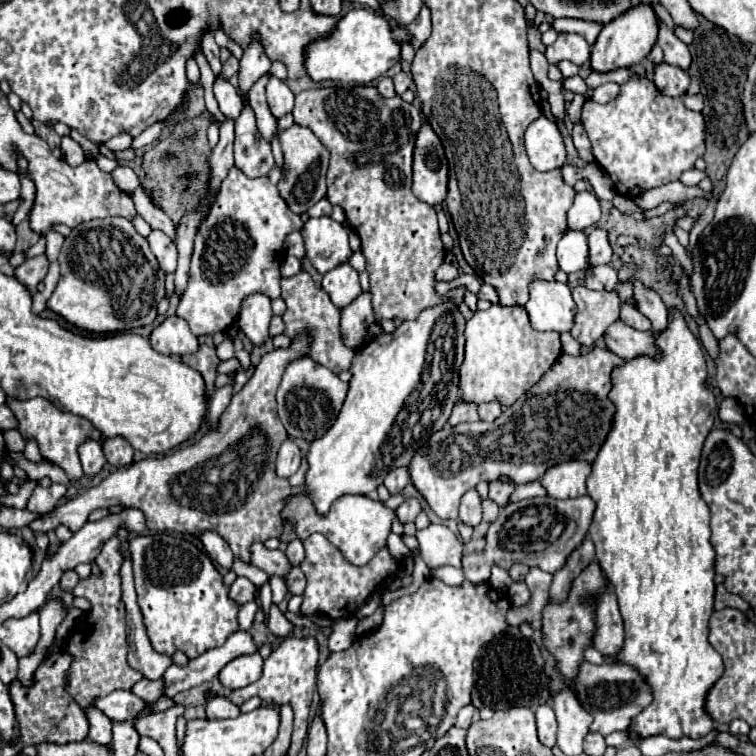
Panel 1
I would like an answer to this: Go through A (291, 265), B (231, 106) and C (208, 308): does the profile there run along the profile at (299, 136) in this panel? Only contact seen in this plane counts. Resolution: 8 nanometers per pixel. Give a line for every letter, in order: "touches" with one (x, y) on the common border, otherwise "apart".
A: apart
B: apart
C: touches (285, 201)

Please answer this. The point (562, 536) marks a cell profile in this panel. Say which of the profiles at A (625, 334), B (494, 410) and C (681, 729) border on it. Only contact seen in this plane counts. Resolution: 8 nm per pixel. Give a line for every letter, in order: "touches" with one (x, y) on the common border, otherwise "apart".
A: apart
B: apart
C: touches (593, 513)

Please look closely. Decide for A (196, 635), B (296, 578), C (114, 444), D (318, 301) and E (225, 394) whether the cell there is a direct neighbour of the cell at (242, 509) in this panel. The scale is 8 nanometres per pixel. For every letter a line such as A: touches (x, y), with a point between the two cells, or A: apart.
A: touches (163, 532)
B: apart
C: touches (125, 466)
D: touches (310, 340)
E: touches (222, 413)

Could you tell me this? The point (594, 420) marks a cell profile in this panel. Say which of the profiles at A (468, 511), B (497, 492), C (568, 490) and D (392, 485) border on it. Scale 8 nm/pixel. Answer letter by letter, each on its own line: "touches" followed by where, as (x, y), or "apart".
A: touches (460, 502)
B: touches (505, 478)
C: touches (566, 461)
D: touches (408, 474)

